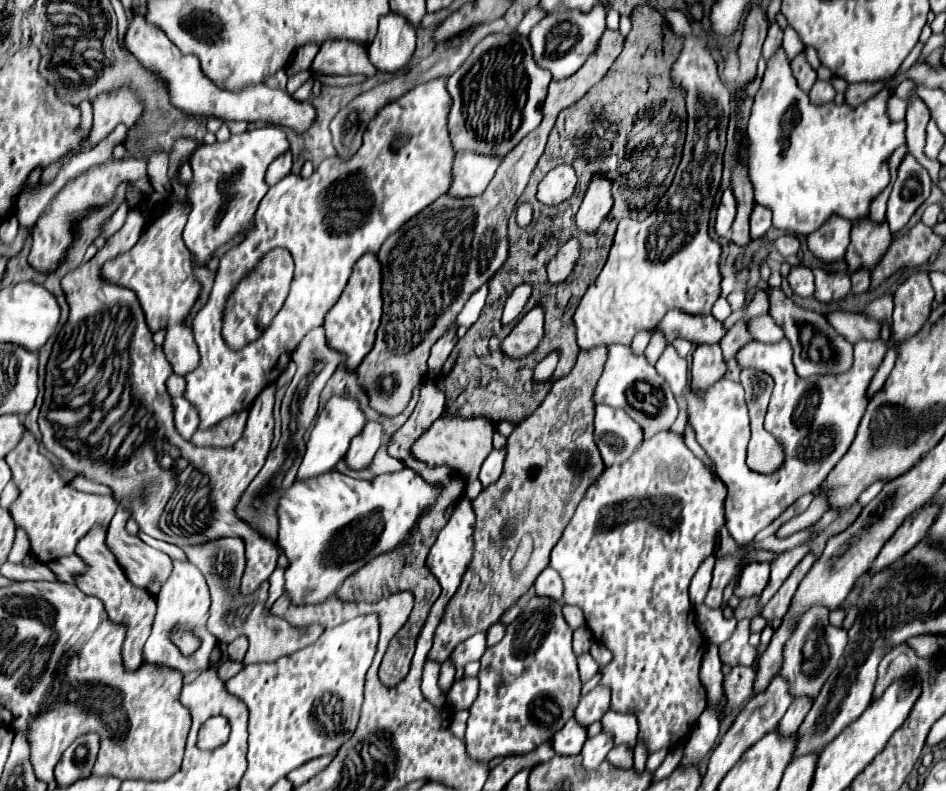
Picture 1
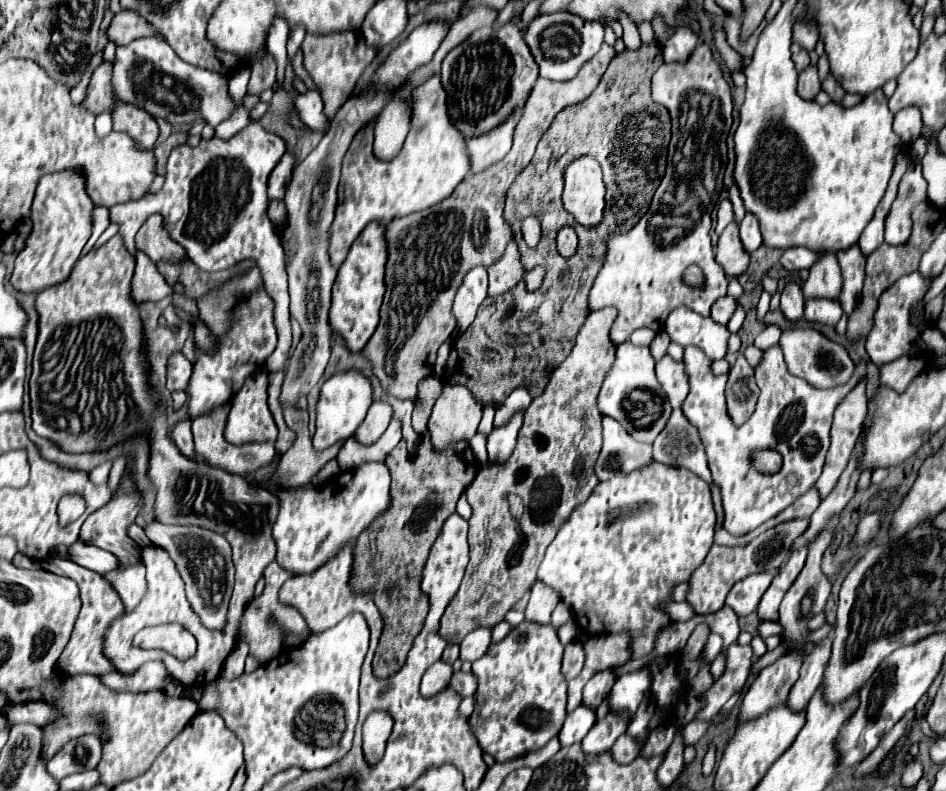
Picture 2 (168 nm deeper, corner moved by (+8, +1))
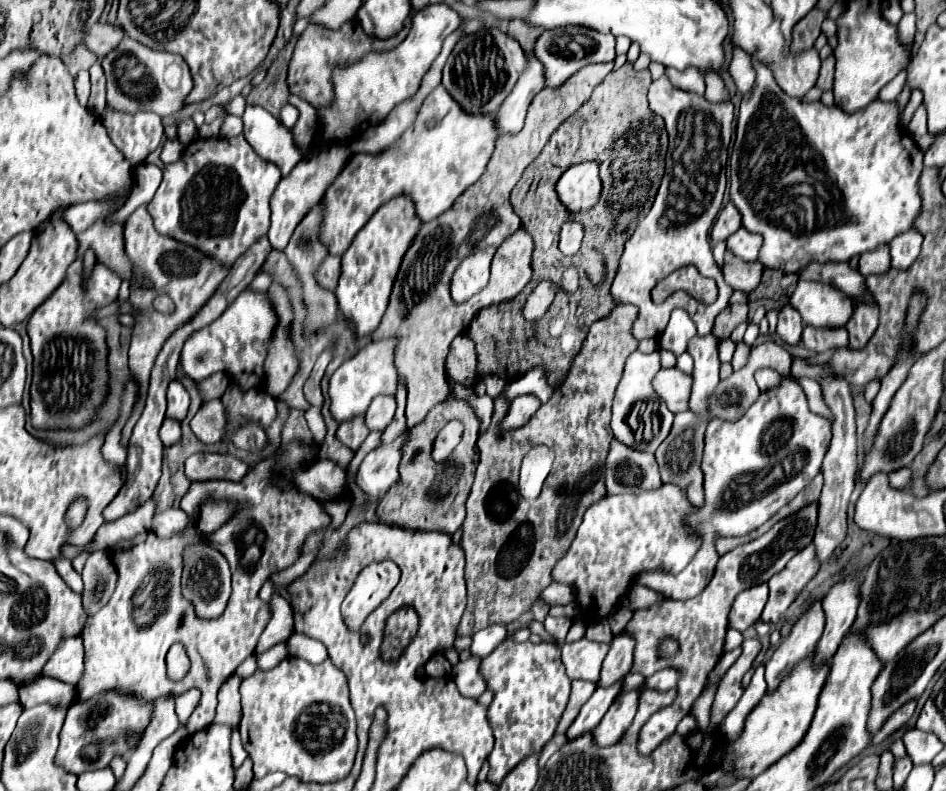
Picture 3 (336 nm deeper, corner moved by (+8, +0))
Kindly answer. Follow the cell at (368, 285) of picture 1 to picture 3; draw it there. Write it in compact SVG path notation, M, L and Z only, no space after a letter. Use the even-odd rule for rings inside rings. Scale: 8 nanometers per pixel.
M399 196L387 204L383 204L373 218L367 222L363 230L355 236L355 242L343 254L341 262L341 278L335 288L337 304L345 320L355 324L357 338L371 334L387 308L393 280L397 276L401 258L409 244L413 242L421 220L415 216L415 206L407 196Z

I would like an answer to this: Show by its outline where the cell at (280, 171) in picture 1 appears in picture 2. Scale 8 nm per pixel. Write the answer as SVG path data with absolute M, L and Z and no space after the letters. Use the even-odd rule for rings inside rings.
M285 153L269 177L269 199L281 201L285 197L285 189L293 177L293 169L295 169L295 155Z

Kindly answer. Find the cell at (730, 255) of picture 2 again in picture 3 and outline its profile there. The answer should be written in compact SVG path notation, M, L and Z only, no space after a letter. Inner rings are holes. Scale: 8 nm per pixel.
M727 249L724 254L724 264L721 272L725 276L725 282L733 290L751 292L751 290L757 288L757 284L761 280L763 266L758 261L745 262L731 254L731 250Z

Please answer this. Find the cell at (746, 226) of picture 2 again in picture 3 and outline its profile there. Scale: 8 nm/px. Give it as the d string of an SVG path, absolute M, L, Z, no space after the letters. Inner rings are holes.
M743 226L735 234L731 234L731 238L727 238L727 248L731 248L735 256L747 262L757 260L761 244L763 244L763 238L759 238L759 234L751 234Z

